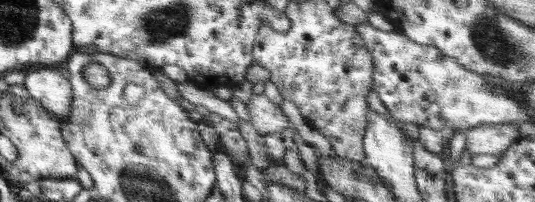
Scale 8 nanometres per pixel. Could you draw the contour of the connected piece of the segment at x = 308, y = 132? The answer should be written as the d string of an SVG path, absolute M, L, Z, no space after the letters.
M283 98L281 108L282 112L286 114L289 118L288 120L290 120L293 127L296 128L297 133L307 145L312 147L314 151L324 153L324 155L336 156L336 152L332 150L332 144L318 130L311 126L311 123L304 118L292 101Z

